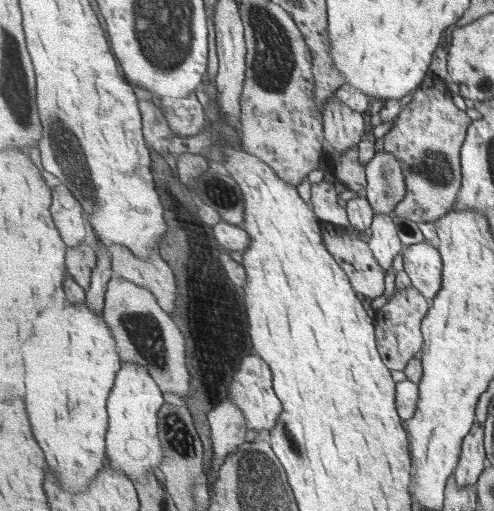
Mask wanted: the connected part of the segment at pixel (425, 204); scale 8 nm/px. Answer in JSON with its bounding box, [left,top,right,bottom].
[383,71,472,223]

